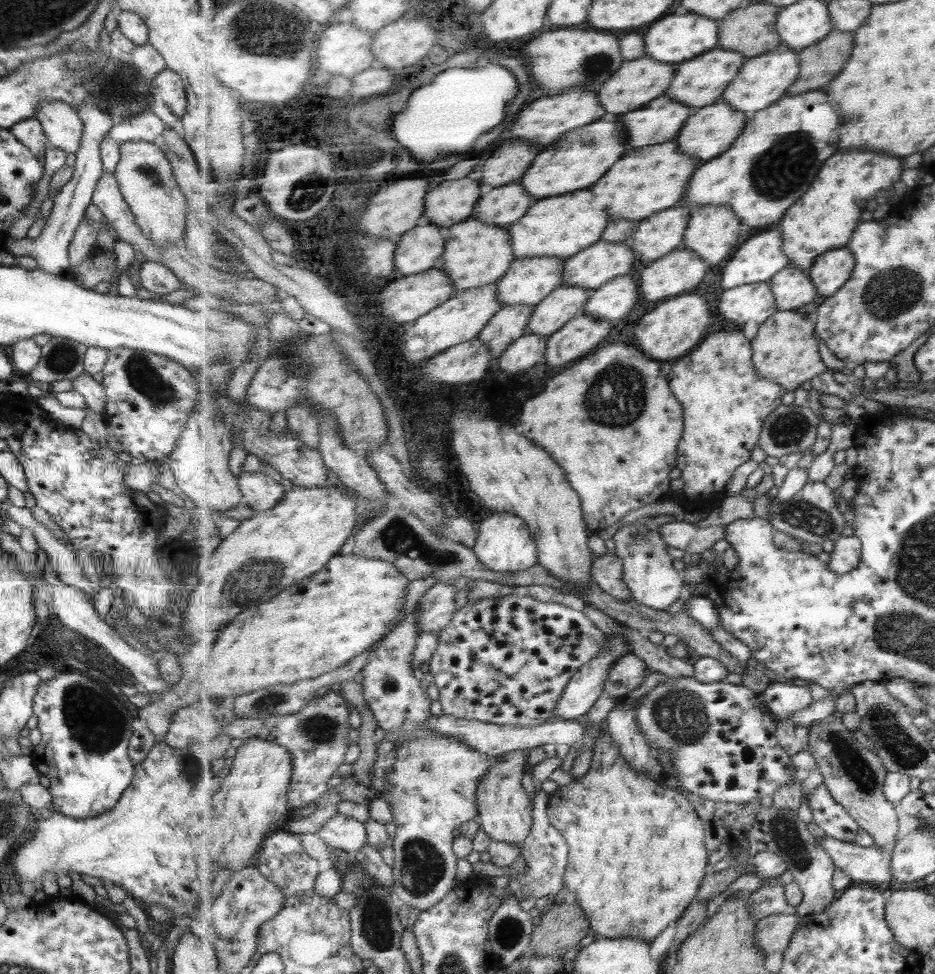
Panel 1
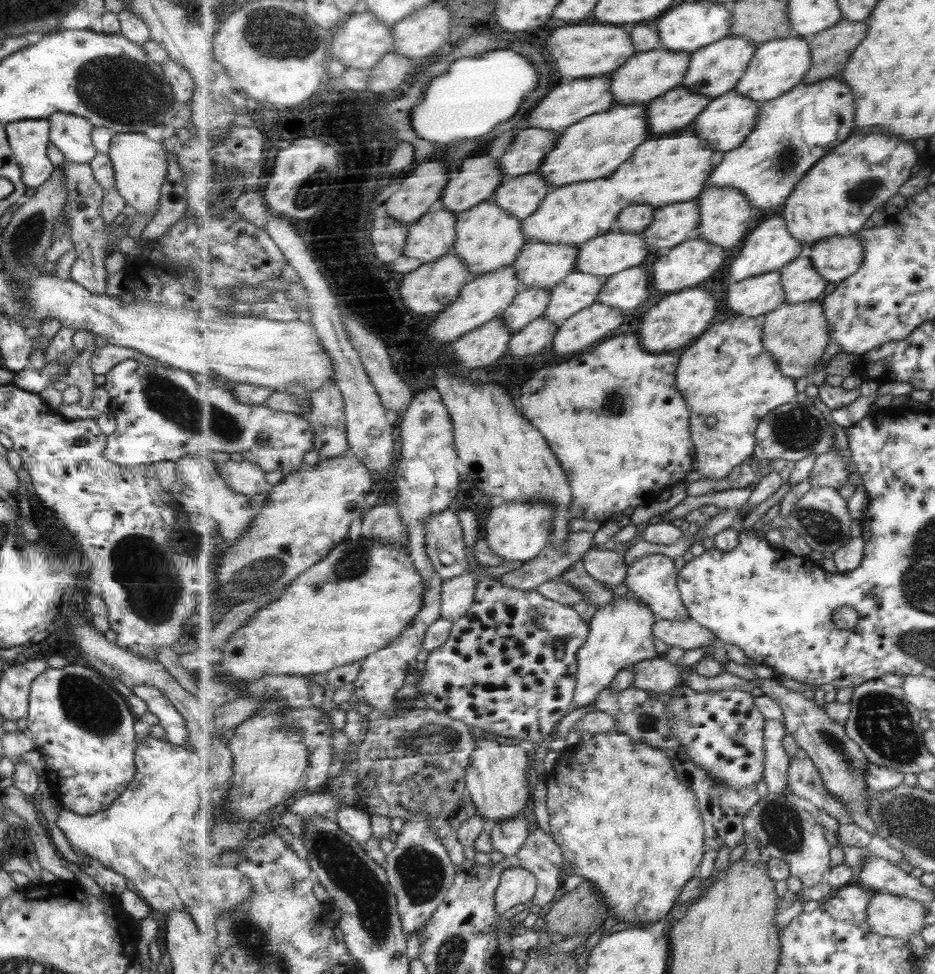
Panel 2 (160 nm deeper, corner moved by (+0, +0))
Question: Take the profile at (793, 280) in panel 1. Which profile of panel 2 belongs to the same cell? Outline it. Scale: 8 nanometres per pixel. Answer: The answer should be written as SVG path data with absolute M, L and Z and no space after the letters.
M808 253L791 262L782 274L788 303L818 300L828 288L829 280L819 271Z

